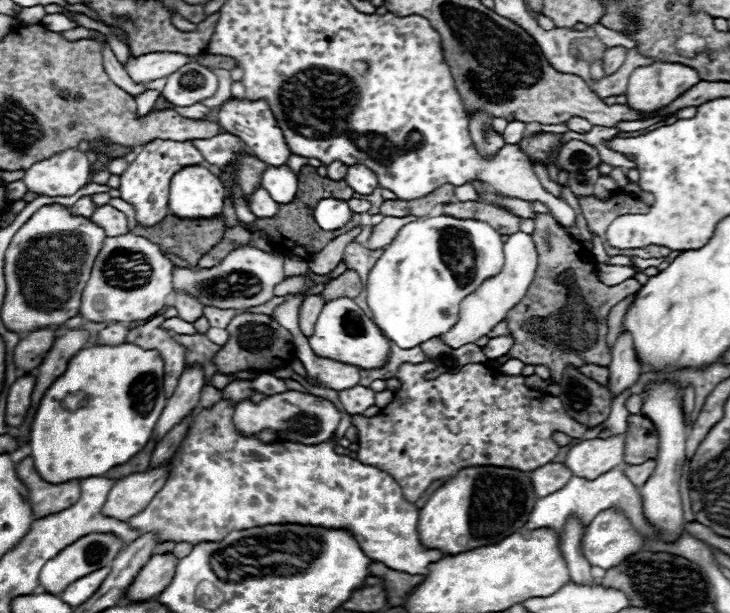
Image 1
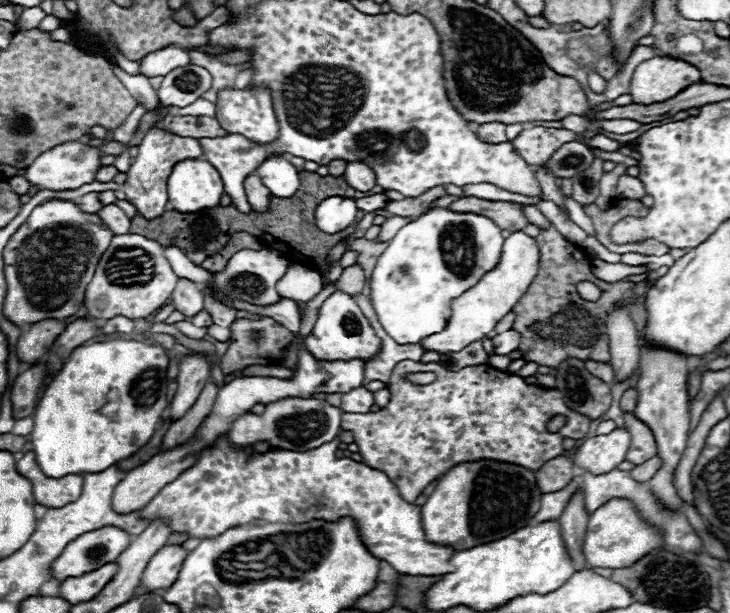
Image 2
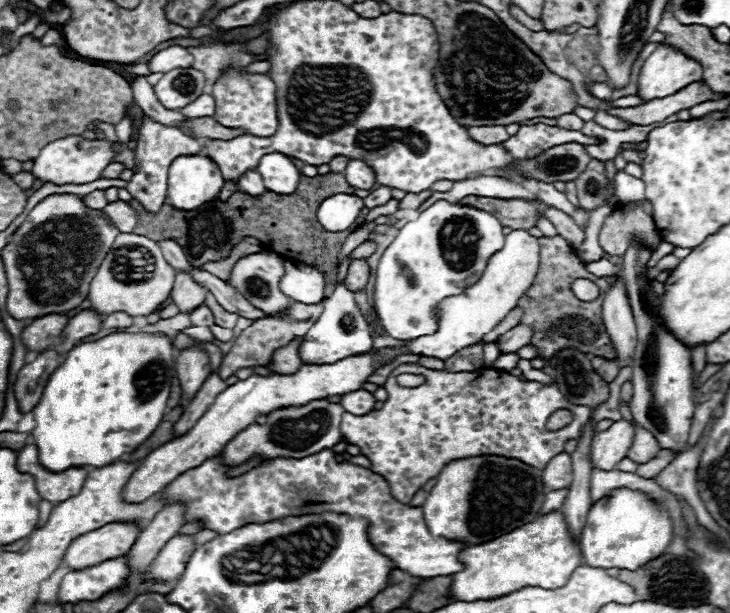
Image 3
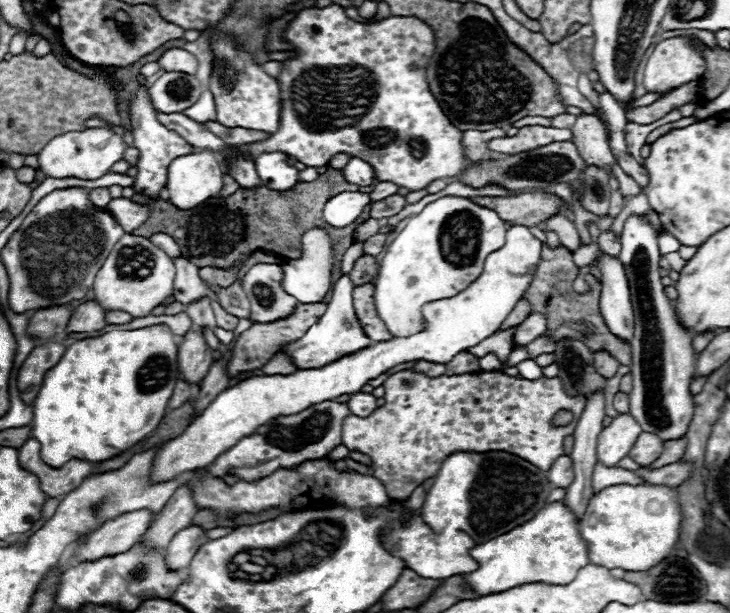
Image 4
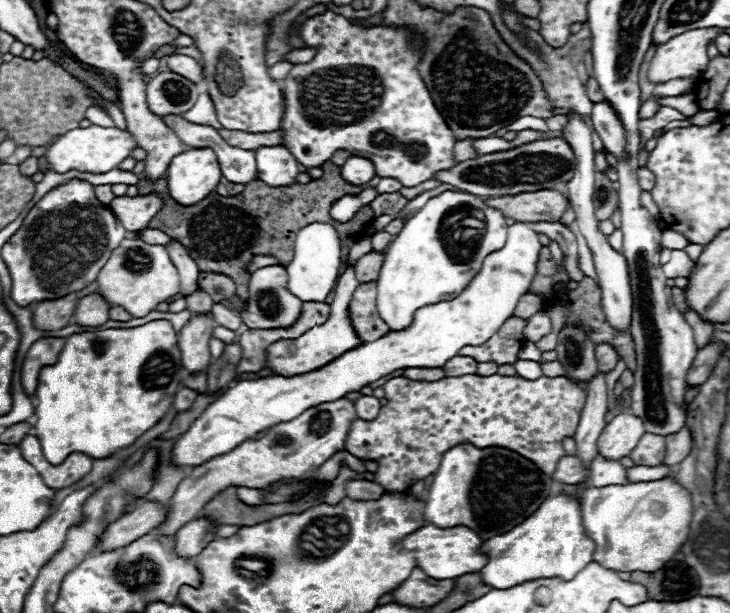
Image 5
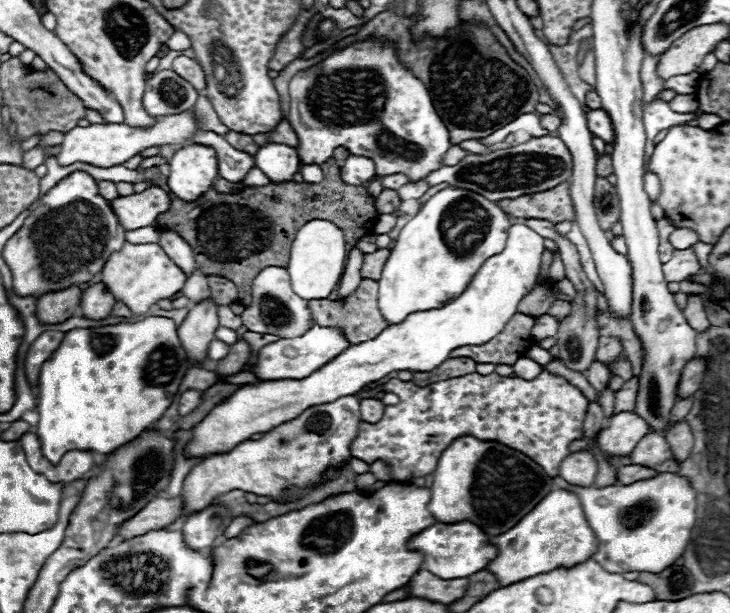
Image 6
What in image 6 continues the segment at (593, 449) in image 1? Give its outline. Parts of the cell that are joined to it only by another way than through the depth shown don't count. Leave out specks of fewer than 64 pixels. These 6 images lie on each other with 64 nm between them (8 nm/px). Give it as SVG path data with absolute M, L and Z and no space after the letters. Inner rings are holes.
M632 412L614 414L598 434L598 446L610 456L626 456L648 434L648 422Z

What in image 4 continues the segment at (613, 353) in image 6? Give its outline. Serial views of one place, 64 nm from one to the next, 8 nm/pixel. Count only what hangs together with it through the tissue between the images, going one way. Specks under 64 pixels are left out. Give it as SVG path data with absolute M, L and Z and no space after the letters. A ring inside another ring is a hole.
M606 350L594 352L594 364L596 364L596 372L600 372L600 376L604 376L604 378L614 376L618 370L618 360L614 356L610 356Z

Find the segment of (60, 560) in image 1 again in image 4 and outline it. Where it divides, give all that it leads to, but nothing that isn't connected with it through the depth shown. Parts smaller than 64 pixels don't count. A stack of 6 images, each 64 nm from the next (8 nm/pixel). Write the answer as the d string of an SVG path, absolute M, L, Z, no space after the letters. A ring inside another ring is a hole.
M136 510L128 514L120 514L114 520L104 522L98 530L94 530L84 544L76 550L76 560L96 560L102 556L112 556L118 552L126 552L132 548L144 532L154 522L154 514L150 510Z

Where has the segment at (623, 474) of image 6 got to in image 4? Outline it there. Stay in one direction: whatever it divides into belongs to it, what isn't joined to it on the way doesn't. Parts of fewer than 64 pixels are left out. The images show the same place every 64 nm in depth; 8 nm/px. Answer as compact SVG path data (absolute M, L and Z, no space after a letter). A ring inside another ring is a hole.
M682 462L668 464L662 468L654 468L654 470L640 466L636 470L636 476L640 476L642 480L646 480L650 484L668 484L668 486L678 486L682 480L688 478L688 474L690 474L690 466L682 464Z

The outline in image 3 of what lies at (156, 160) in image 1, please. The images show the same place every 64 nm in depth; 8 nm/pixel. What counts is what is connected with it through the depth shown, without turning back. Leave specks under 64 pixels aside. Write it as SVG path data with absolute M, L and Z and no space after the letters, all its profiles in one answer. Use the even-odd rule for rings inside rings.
M142 116L142 124L138 128L138 140L136 140L136 166L134 166L134 176L128 182L126 190L136 198L146 210L156 212L164 204L166 198L166 178L168 178L168 168L174 158L178 156L192 156L202 150L202 144L196 138L186 136L178 128L168 128L158 122L154 122L150 116Z

